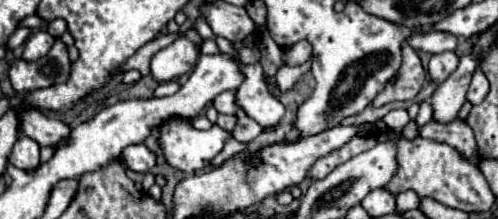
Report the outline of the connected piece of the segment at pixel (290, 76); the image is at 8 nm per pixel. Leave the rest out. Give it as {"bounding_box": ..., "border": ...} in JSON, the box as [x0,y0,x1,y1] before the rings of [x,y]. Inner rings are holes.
{"bounding_box":[276,61,310,93],"border":[[[308,61],[306,65],[302,65],[302,67],[282,65],[280,71],[278,71],[278,75],[276,75],[276,85],[278,85],[278,89],[280,89],[282,93],[288,91],[288,89],[292,89],[292,85],[298,81],[298,77],[304,75],[308,69],[310,69],[310,61]]]}

